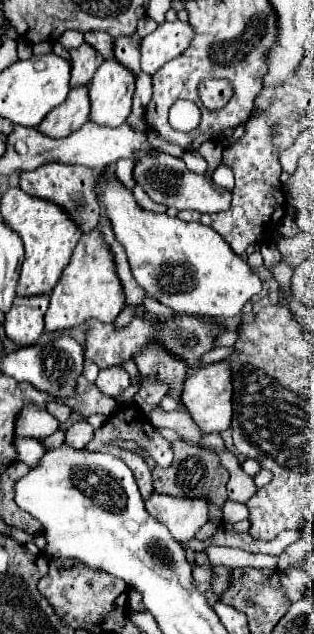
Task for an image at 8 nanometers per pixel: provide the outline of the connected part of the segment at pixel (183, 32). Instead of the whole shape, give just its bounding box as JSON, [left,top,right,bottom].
[141,20,193,74]

